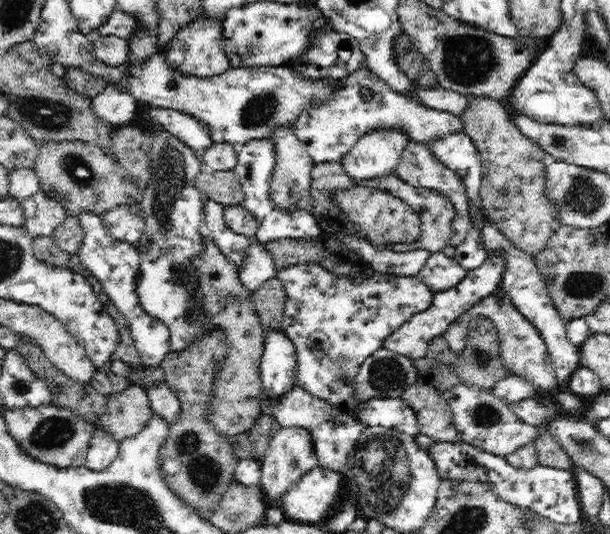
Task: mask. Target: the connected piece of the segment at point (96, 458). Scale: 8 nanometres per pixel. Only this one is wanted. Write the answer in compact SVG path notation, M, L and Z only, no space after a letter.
M95 423L88 453L86 454L85 466L95 471L107 468L119 452L120 442L113 433L105 431L99 423Z

